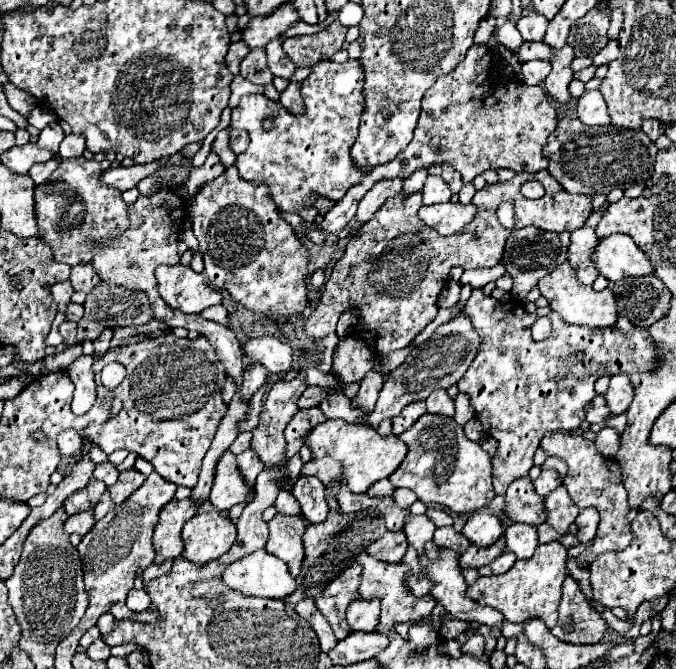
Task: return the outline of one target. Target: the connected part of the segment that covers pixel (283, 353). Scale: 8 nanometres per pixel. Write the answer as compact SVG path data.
M250 337L242 349L246 359L264 365L270 373L282 373L290 369L292 347L276 337Z

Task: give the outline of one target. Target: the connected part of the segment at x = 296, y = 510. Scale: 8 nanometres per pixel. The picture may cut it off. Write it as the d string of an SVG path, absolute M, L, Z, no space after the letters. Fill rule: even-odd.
M282 489L280 495L276 497L276 509L278 513L284 513L284 515L302 515L302 509L300 509L300 503L296 503L296 499L292 497L290 491Z

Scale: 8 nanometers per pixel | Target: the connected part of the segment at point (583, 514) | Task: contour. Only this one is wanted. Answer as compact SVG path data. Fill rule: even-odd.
M582 509L582 511L580 511L580 515L576 517L580 543L588 543L588 541L596 535L598 519L600 519L600 515L598 515L594 509Z

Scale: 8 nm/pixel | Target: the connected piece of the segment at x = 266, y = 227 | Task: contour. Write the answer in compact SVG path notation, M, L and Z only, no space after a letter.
M234 165L226 167L220 177L212 179L212 183L202 187L200 193L190 199L188 217L192 221L196 239L200 241L204 275L212 287L226 291L244 309L262 317L272 317L274 321L300 315L306 309L310 251L294 233L292 225L280 217L280 209L276 207L266 183L244 181Z

